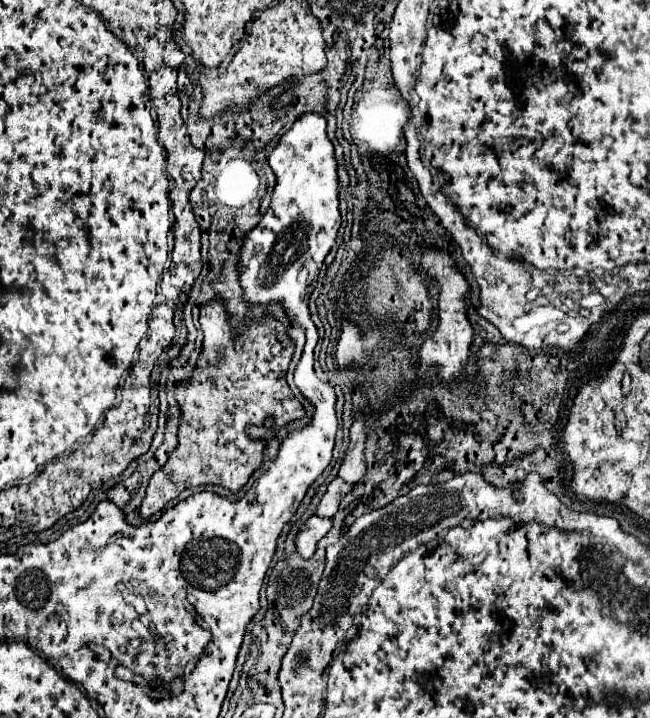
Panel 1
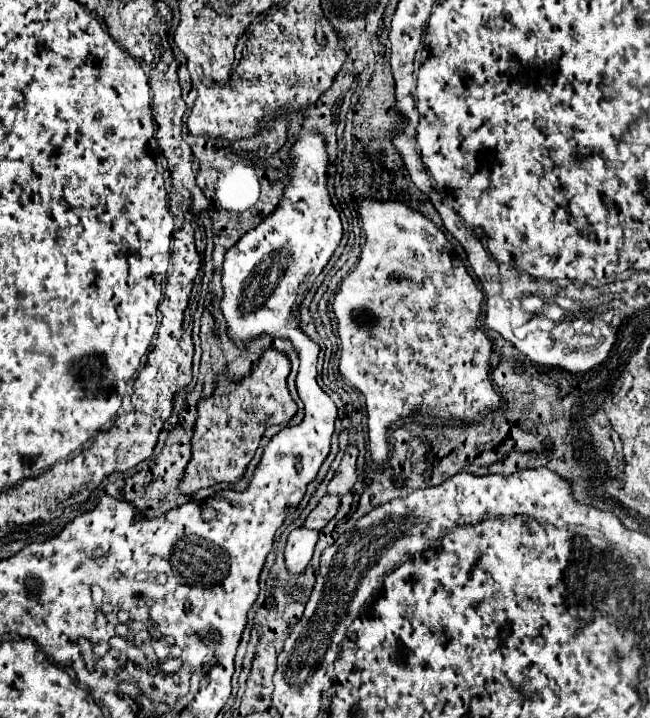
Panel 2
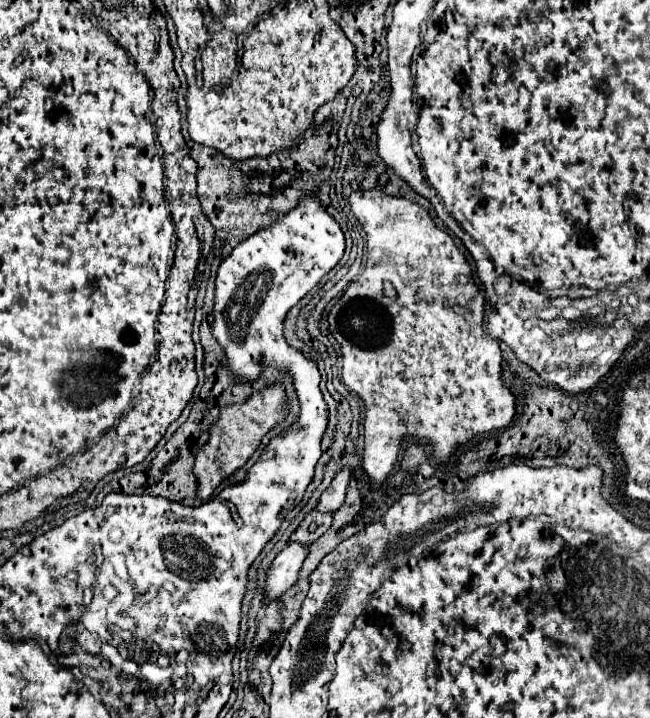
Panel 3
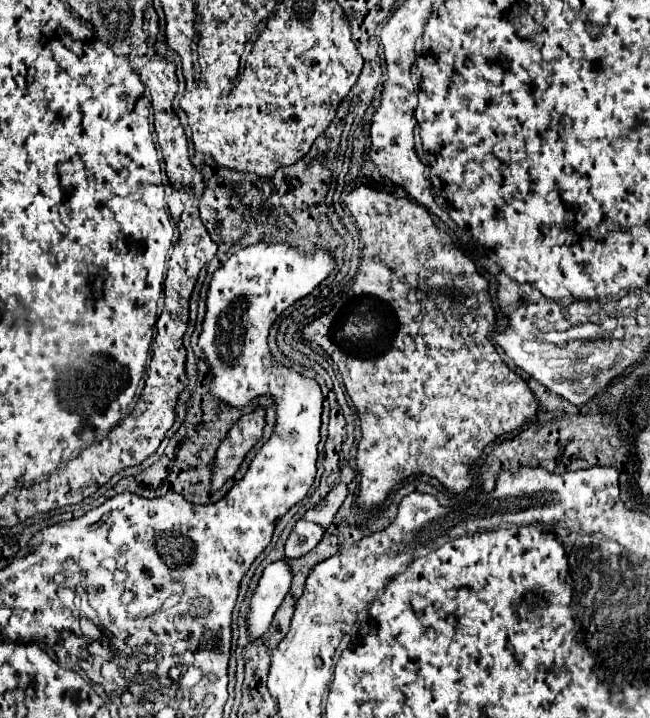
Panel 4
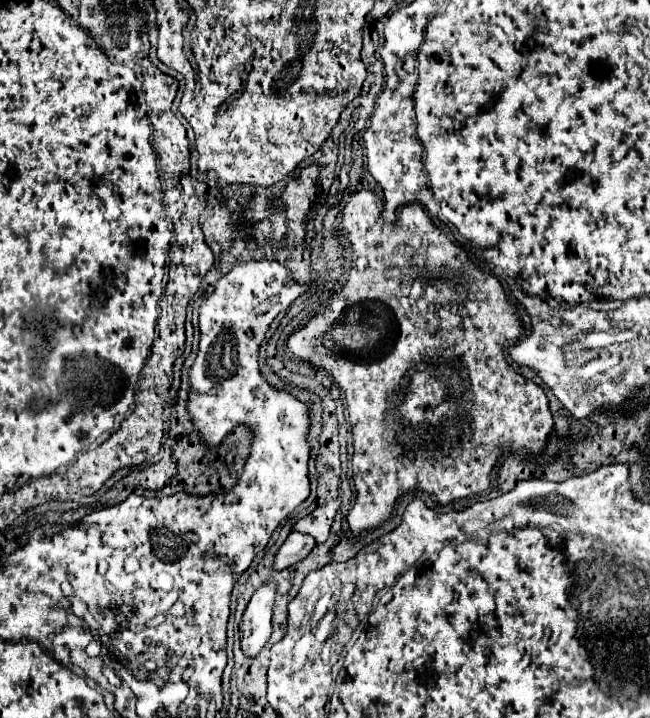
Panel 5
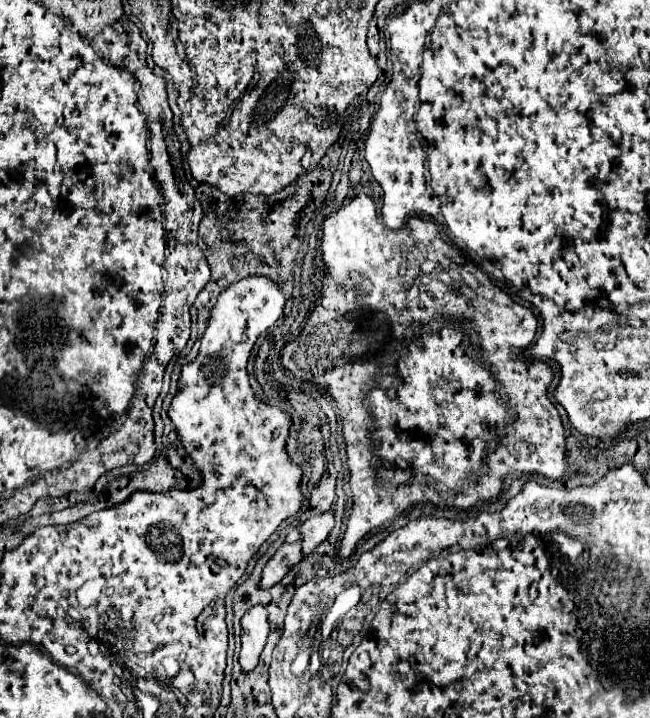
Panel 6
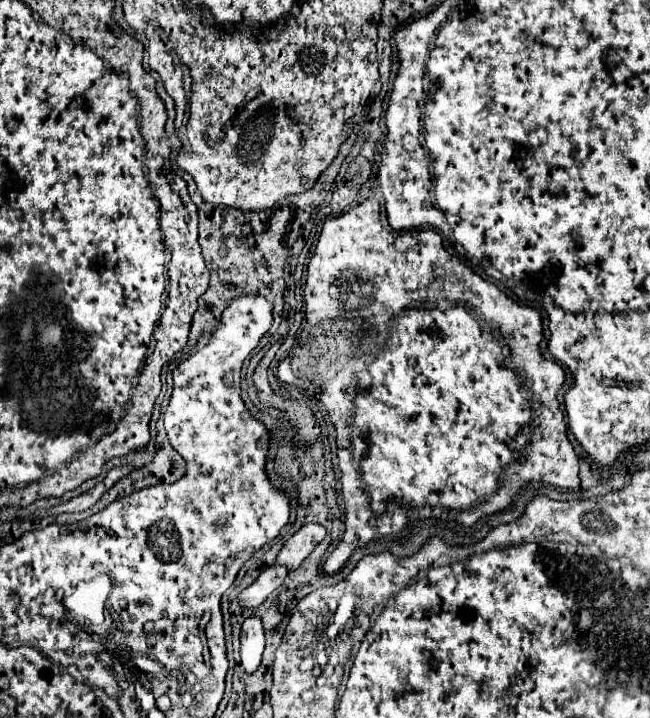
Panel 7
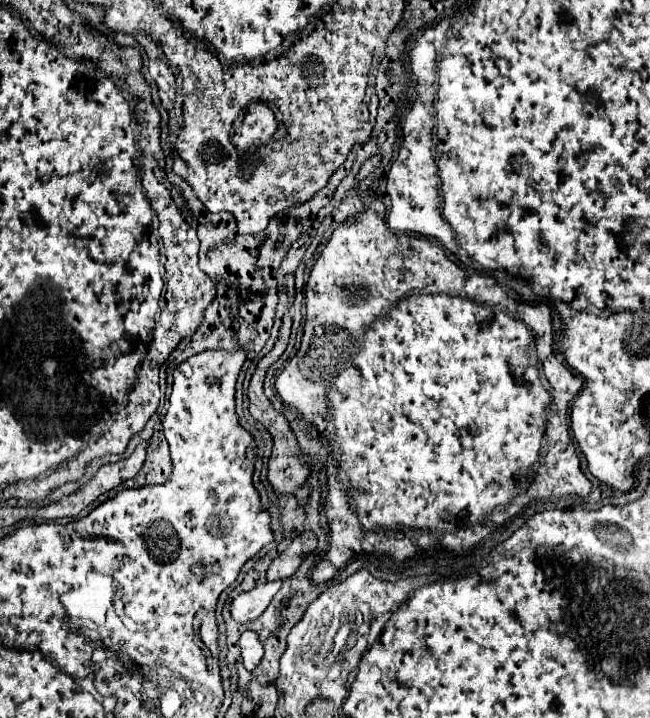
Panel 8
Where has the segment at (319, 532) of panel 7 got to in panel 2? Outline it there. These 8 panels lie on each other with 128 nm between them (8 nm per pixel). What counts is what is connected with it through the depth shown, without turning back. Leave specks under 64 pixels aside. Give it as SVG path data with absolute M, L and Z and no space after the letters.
M350 444L350 446L346 448L346 452L344 452L344 458L342 458L342 462L340 462L338 472L334 474L334 478L332 478L330 484L328 484L328 492L330 492L330 494L342 496L342 494L346 494L346 492L354 486L354 482L356 482L356 478L358 478L356 458L358 458L358 448L356 448L356 444Z

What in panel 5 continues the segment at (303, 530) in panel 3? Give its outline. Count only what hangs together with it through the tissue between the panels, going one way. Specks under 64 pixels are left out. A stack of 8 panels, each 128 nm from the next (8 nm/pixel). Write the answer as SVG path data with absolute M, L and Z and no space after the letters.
M292 530L290 536L286 538L286 542L282 544L282 548L280 548L278 554L276 554L274 570L288 568L288 566L292 566L292 564L304 560L304 558L312 552L314 546L316 546L316 540L312 540L312 536Z

